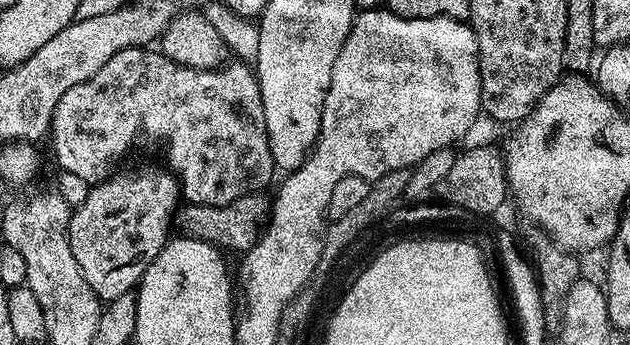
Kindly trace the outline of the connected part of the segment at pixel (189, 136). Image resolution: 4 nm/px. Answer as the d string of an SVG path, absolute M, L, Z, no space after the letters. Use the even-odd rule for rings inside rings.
M149 46L120 49L120 53L116 53L116 57L112 57L112 61L106 62L99 71L92 73L92 77L88 77L88 81L80 81L80 85L72 85L72 89L68 89L68 93L64 93L64 97L60 97L60 101L56 101L48 140L50 139L50 147L54 150L54 159L59 163L59 168L73 176L82 177L86 183L93 185L115 174L116 168L119 166L117 163L133 149L134 142L137 141L141 131L150 139L159 139L160 142L166 143L167 164L165 163L165 166L178 180L181 198L186 203L199 203L209 207L228 205L232 201L236 201L236 197L245 195L247 192L258 193L266 189L262 187L268 186L270 178L276 174L272 149L268 145L268 129L264 125L264 101L260 97L258 76L255 68L249 63L230 61L223 66L213 67L213 69L192 69L172 61L167 55L163 55L161 50L151 49Z

